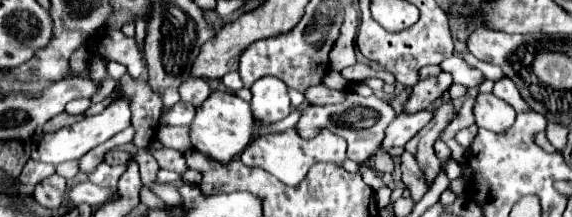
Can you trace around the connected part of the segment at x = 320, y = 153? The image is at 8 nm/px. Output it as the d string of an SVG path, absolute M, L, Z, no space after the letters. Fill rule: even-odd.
M290 127L286 131L270 133L270 135L262 135L262 137L254 139L254 143L244 149L240 159L248 167L260 167L260 169L272 173L284 185L298 185L314 163L324 161L324 163L334 163L334 165L342 167L342 163L348 157L346 157L346 141L342 141L342 137L338 137L336 133L332 133L328 129L320 129L320 133L314 139L302 139L298 135L296 127Z

